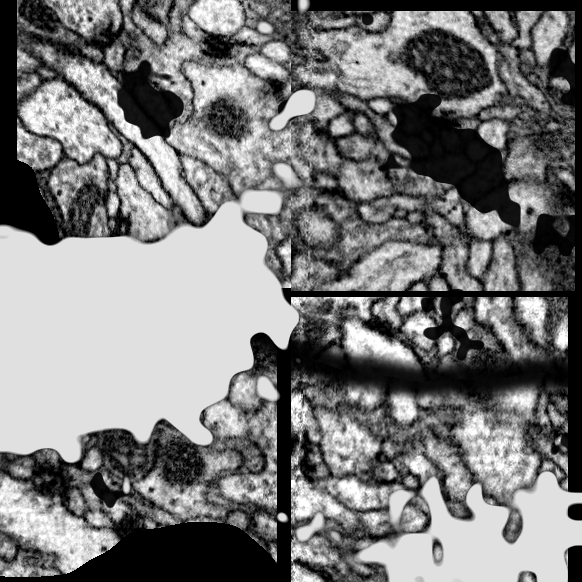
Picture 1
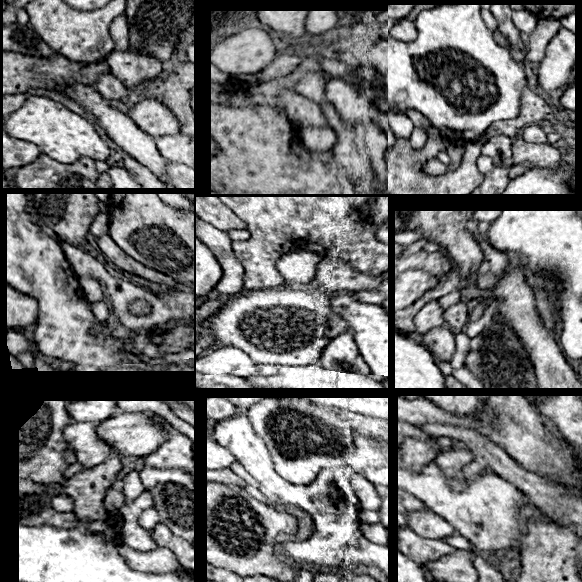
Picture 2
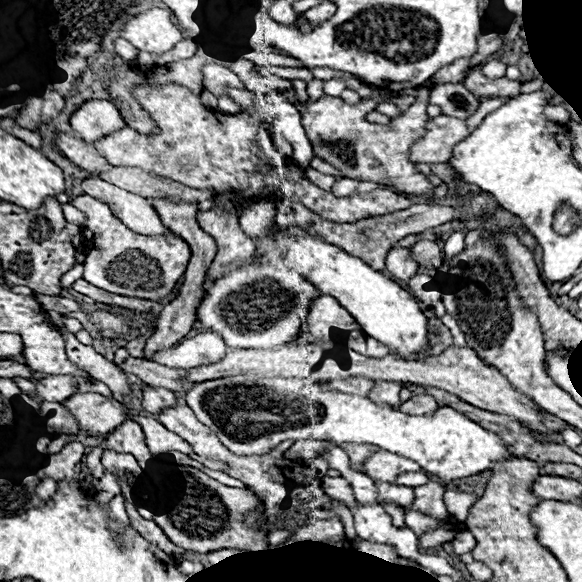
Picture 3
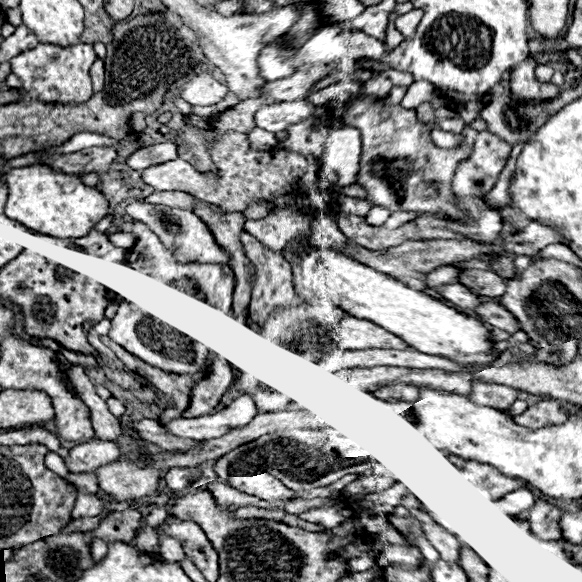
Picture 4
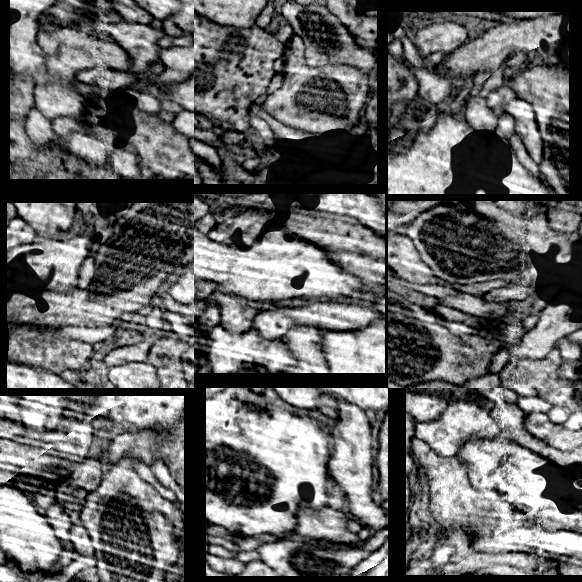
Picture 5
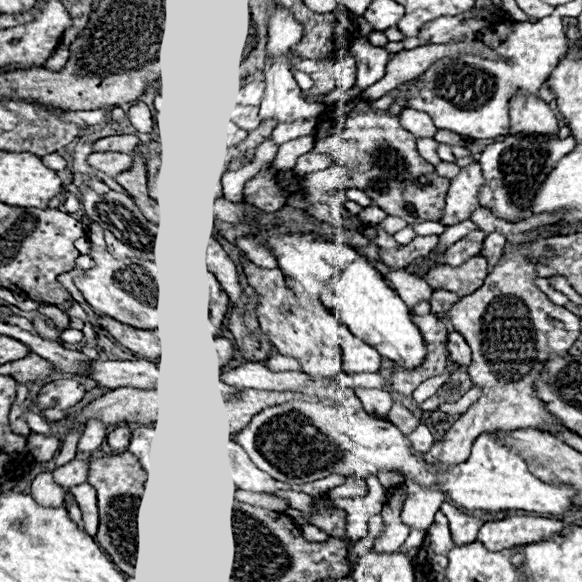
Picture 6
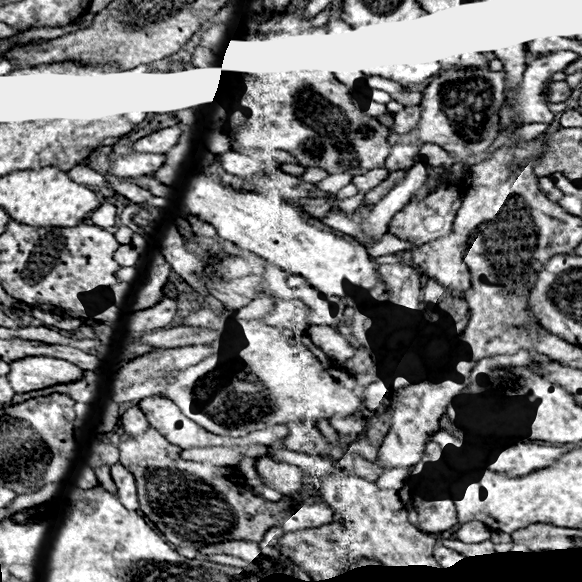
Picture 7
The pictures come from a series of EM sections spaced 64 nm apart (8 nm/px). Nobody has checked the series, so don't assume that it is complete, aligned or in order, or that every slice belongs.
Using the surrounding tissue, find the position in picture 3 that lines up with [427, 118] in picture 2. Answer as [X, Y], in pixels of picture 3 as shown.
[358, 75]

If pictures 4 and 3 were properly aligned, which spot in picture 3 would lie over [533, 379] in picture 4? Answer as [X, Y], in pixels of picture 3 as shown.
[413, 371]

